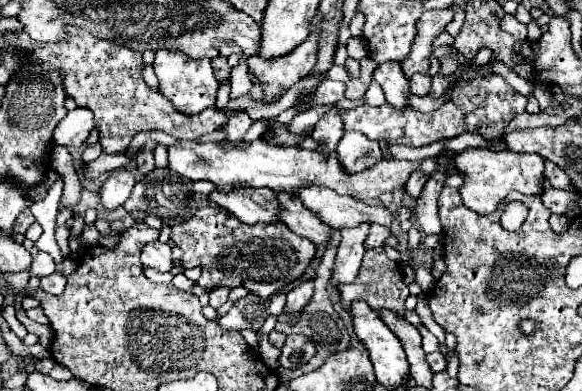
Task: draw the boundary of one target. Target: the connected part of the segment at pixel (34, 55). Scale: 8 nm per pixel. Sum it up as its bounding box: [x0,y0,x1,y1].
[17,26,233,154]

